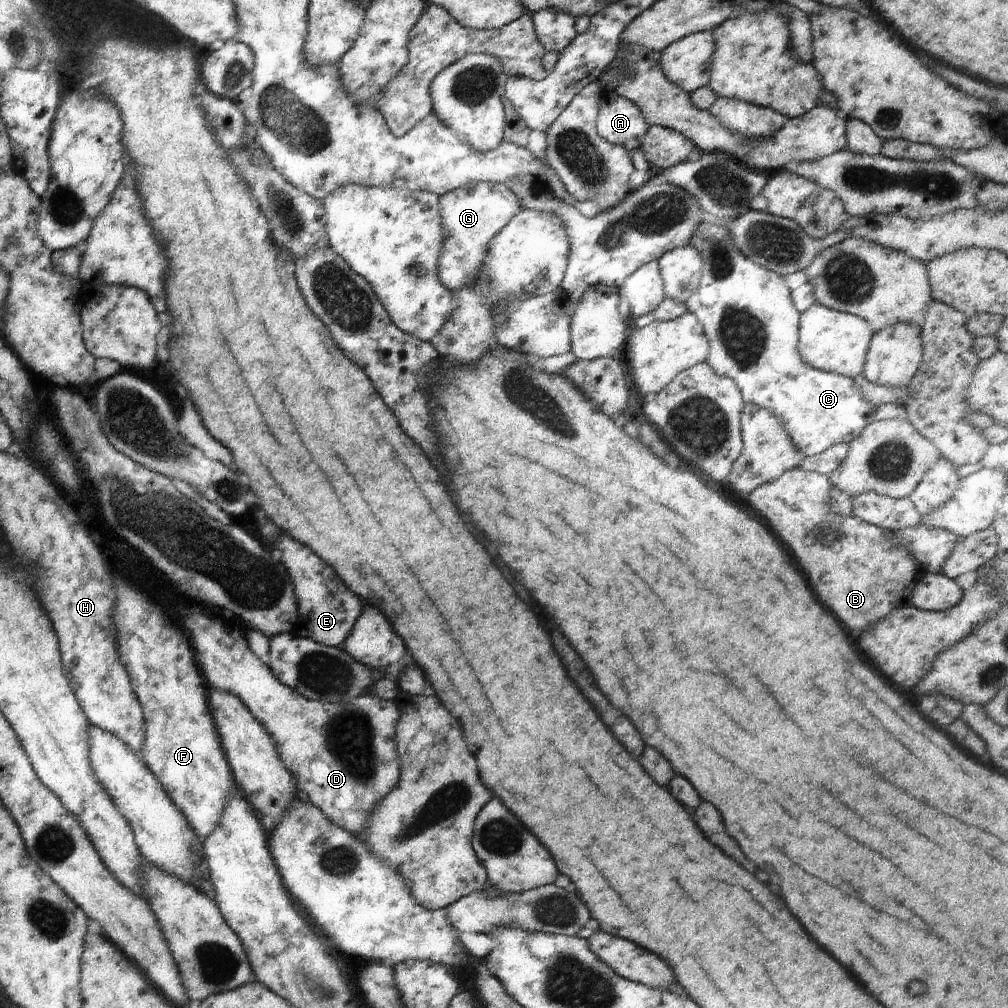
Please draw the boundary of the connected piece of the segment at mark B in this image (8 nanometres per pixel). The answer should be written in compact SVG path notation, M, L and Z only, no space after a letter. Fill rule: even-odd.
M797 467L754 488L748 493L747 506L769 524L779 542L787 544L815 596L839 624L847 630L863 630L894 608L910 606L909 597L919 575L912 556L892 542L890 531L857 517L835 514L828 505L831 487L825 475Z

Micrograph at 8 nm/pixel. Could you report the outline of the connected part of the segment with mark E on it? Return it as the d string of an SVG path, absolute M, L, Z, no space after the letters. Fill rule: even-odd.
M281 532L275 542L267 543L267 546L281 552L279 562L286 568L293 585L298 616L293 632L326 647L339 648L362 611L362 600L341 584L329 564L317 558L307 546L291 540L287 534Z

